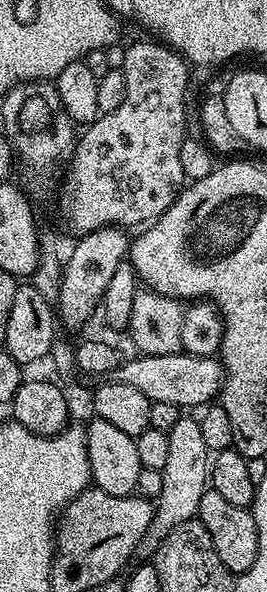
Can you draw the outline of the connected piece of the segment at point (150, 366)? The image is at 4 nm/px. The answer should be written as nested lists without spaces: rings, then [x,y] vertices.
[[[182,351],[173,355],[141,355],[136,358],[120,364],[112,373],[112,380],[129,383],[151,401],[173,403],[180,409],[197,405],[203,407],[212,402],[222,390],[224,376],[222,362],[218,358],[189,356]]]

